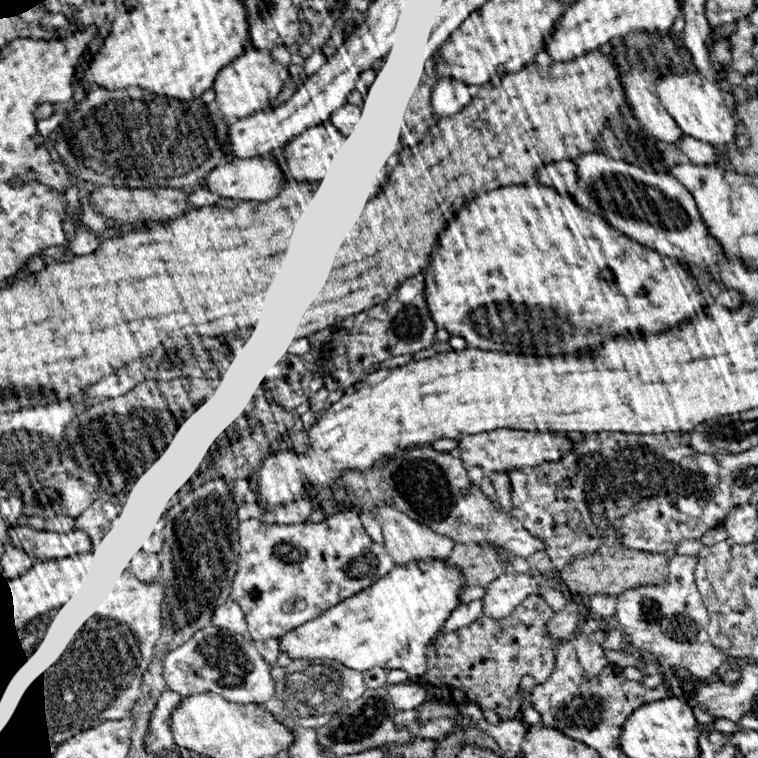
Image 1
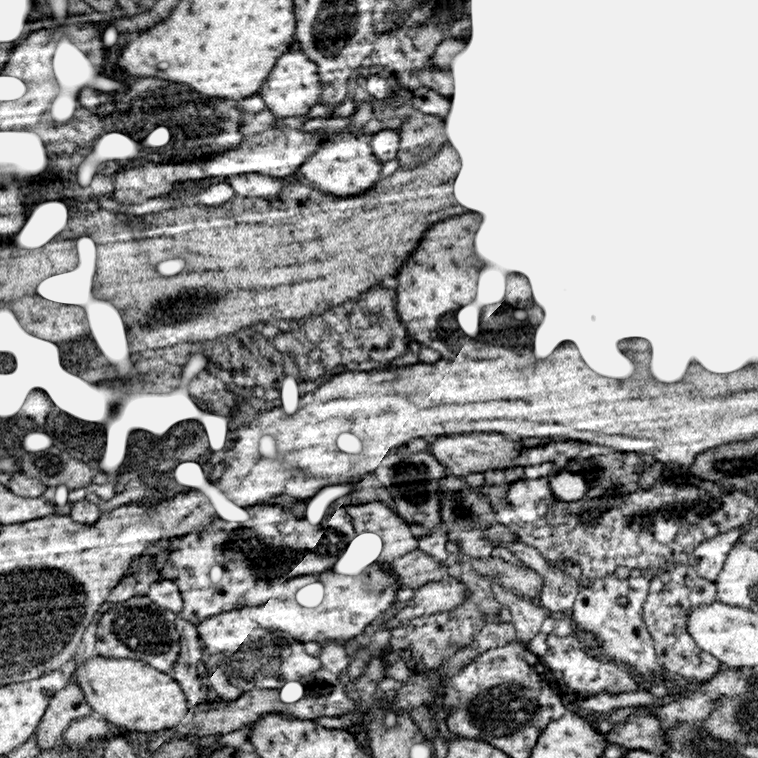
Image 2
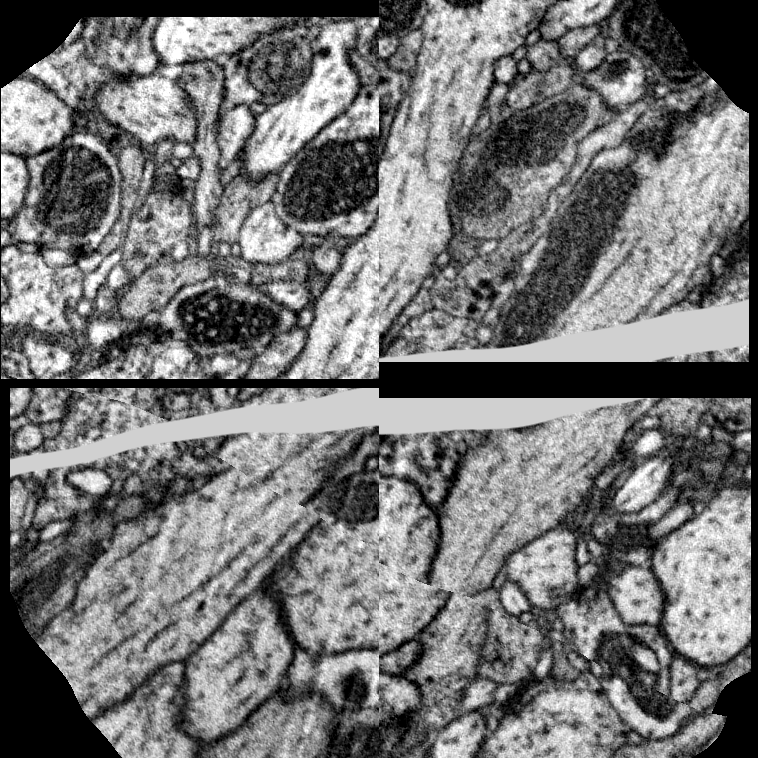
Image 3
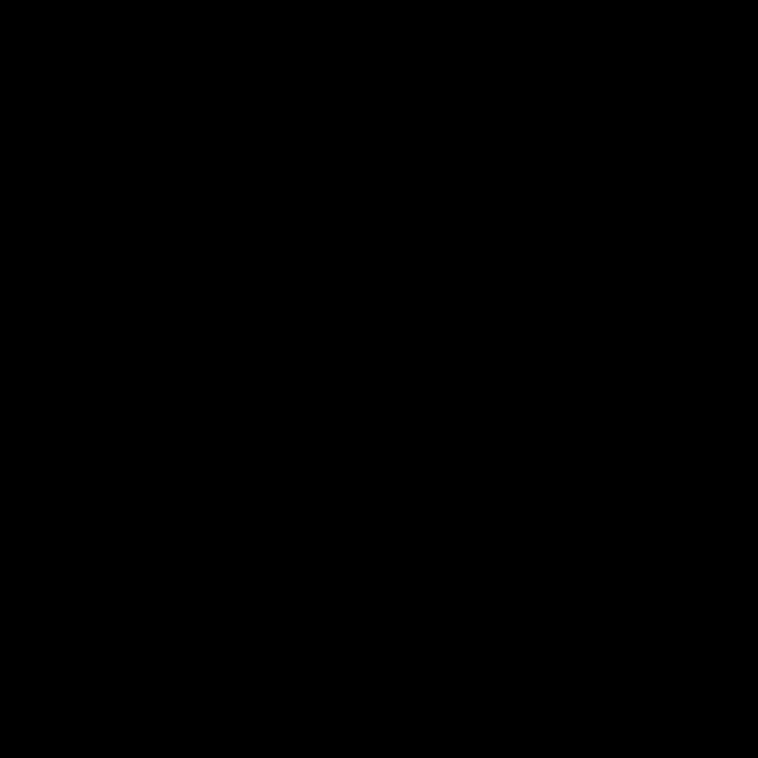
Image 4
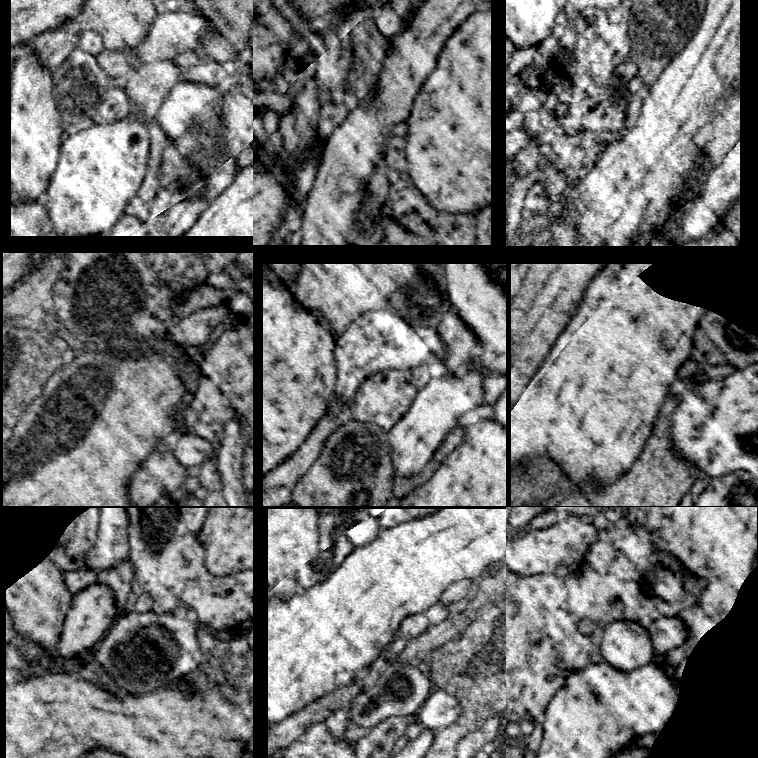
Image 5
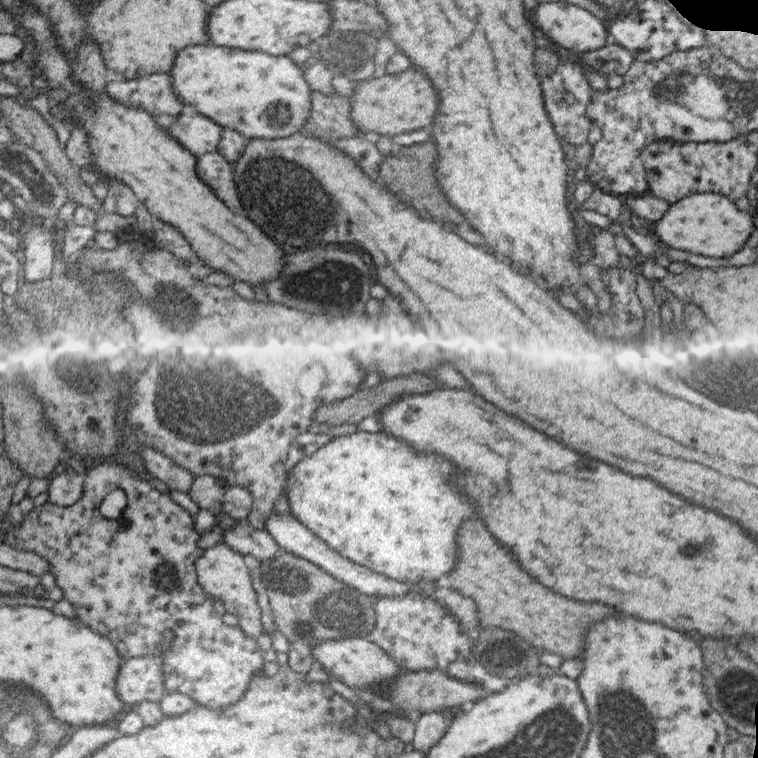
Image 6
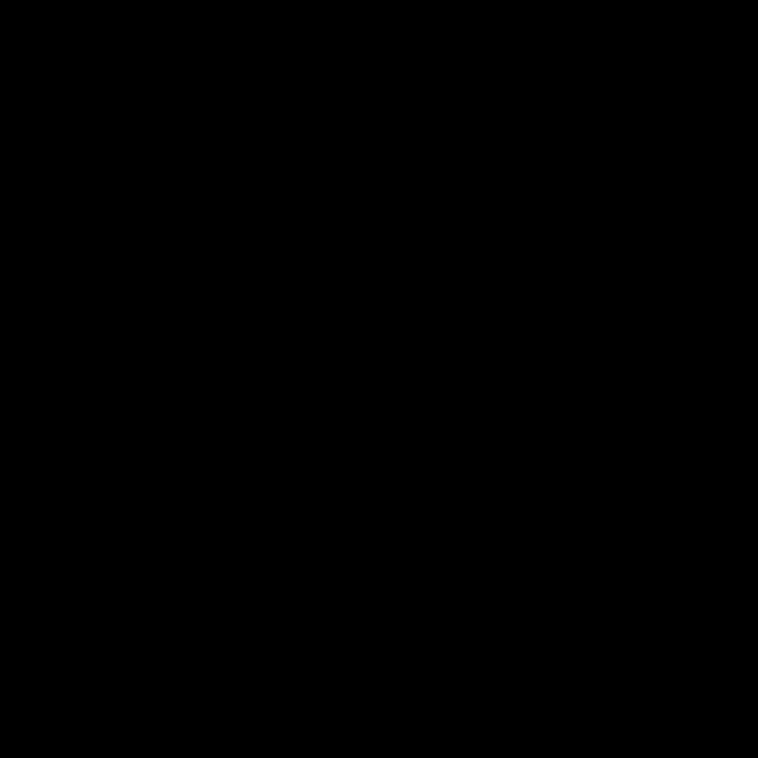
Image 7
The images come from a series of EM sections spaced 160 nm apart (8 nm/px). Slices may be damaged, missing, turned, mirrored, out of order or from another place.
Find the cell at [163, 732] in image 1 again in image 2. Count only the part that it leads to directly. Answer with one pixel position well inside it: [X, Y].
[68, 704]

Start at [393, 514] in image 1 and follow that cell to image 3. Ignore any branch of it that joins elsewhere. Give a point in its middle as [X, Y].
[264, 238]

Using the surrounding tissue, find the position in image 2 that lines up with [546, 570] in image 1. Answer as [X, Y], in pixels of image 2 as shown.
[510, 576]

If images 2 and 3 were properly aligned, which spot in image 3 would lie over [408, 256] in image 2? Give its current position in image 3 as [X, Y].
[421, 542]

